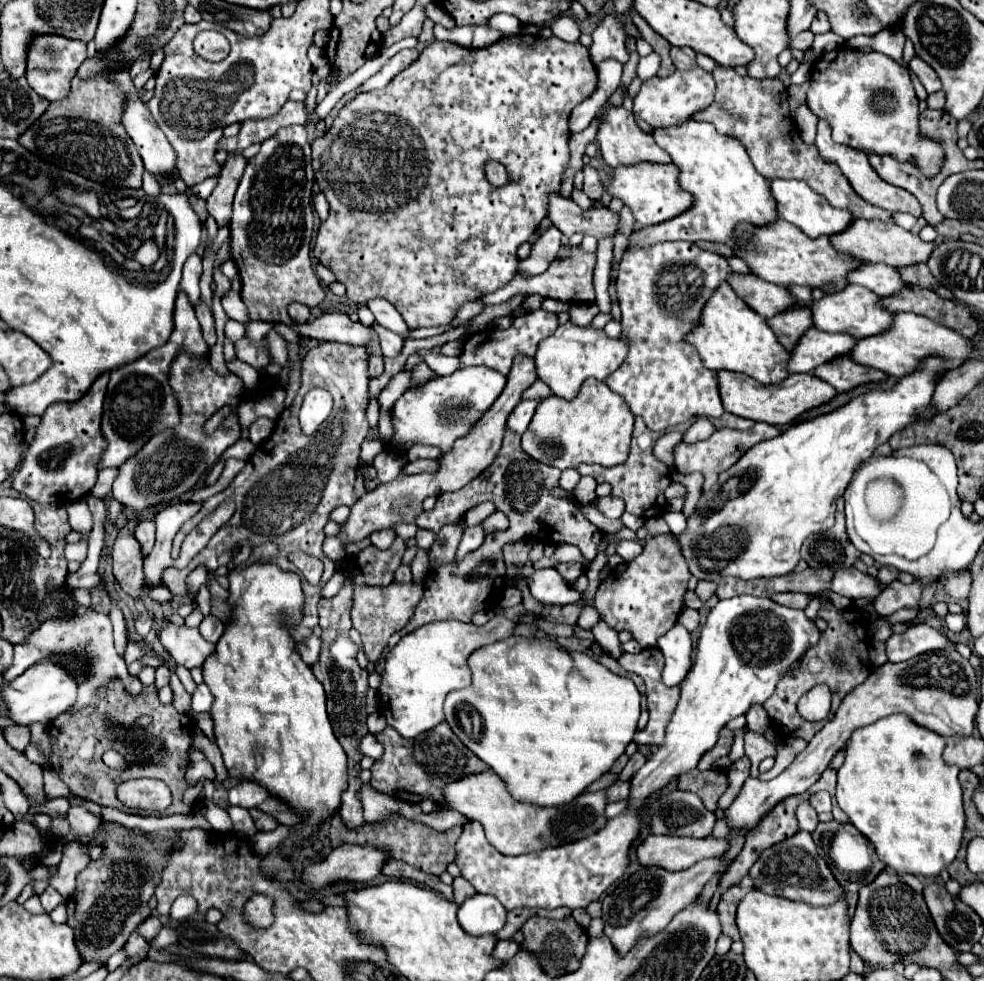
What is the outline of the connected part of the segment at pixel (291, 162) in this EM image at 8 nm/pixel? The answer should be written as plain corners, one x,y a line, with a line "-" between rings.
289,125
279,129
273,137
269,137
261,151
247,161
245,173
239,181
233,215
229,221
231,231
231,257
237,263
243,289
241,299
249,309
249,317
253,321
269,321
269,323
289,323
287,307
293,301
299,301
309,307
317,307
325,299
325,291
311,267
309,243
313,233
313,169
311,169
311,147
307,139
307,131
301,125

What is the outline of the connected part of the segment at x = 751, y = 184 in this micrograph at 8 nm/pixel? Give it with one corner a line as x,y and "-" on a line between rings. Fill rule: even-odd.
687,121
679,127
669,129
657,129
653,131
653,137
657,145
667,151
673,159
673,163
681,169
679,183
685,191
689,191
695,197
695,203
689,211
677,215
671,221
659,223
655,227
645,227
639,231
633,231
629,237
631,247
647,249
649,245
663,243
663,241
713,241
729,245
733,251
737,251
737,225
749,223
749,225
771,225
779,219
777,203
773,201
773,193
769,189
769,181
757,173
753,167
747,149
737,137
721,135
717,129
709,123
699,121

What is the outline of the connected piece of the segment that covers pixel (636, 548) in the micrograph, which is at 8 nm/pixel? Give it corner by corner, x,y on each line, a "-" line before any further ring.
621,541
619,545
617,545
617,553
625,559
625,561
631,561
631,559
635,559
639,553
641,553
641,543
639,541

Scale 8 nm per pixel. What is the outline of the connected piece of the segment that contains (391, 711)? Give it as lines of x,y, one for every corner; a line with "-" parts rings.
495,613
493,619
481,627
461,621
435,621
405,635
387,653
381,673
381,685
377,689
379,713
387,719
387,725
397,729
397,733
405,739
413,739
419,733
439,725
445,719
443,701
447,693
467,687
471,681
467,657
479,647
509,637
513,629
515,623
511,623
501,613

